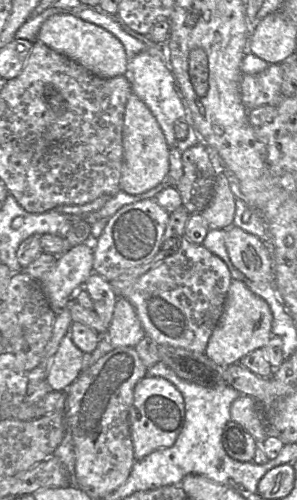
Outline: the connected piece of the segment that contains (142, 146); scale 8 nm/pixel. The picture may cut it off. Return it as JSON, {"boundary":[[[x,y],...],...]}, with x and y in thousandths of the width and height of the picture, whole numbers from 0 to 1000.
{"boundary":[[[451,184],[434,192],[414,250],[418,330],[404,360],[407,378],[465,390],[525,374],[569,344],[569,290],[525,234]]]}

